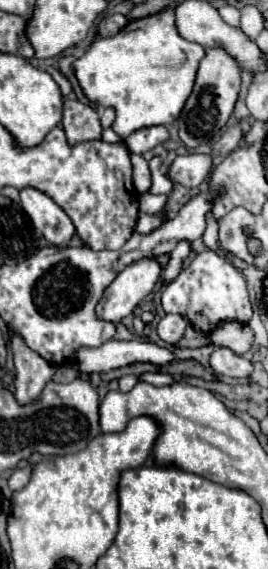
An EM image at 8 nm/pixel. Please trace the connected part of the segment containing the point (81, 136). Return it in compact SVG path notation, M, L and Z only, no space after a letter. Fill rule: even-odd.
M64 100L62 128L66 132L66 140L70 142L70 146L102 138L97 108L83 104L79 100Z

